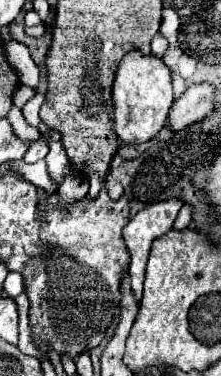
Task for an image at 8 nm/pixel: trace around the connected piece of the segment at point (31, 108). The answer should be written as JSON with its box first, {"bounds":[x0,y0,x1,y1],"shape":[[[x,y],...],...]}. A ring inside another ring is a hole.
{"bounds":[22,93,46,127],"shape":[[[37,93],[24,108],[22,108],[22,114],[24,114],[24,118],[28,120],[30,126],[37,127],[38,124],[40,124],[40,109],[45,98],[46,93]]]}

